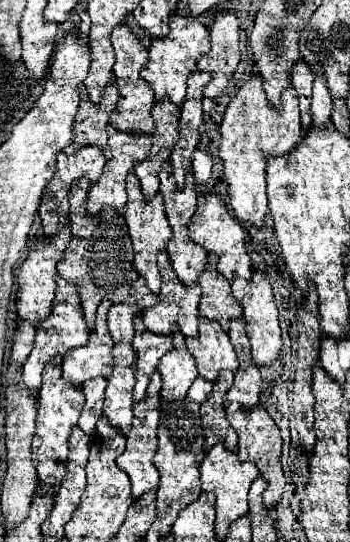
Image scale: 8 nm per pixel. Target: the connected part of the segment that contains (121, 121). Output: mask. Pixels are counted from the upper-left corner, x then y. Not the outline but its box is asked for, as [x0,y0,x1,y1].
[111,24,155,134]

